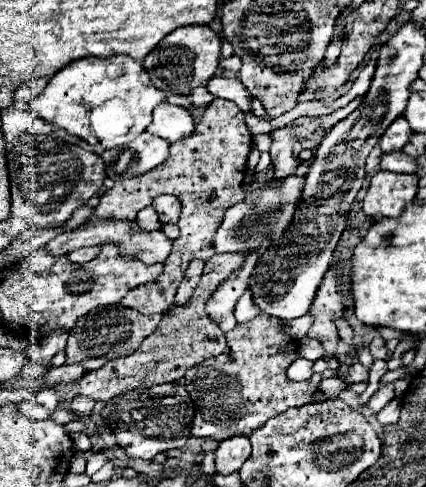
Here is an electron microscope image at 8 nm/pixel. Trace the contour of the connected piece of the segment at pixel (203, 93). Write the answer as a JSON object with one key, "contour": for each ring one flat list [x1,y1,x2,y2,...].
{"contour":[[195,88,195,92,189,92,189,104,193,108,207,106,213,100,213,96,207,92,207,88]]}

